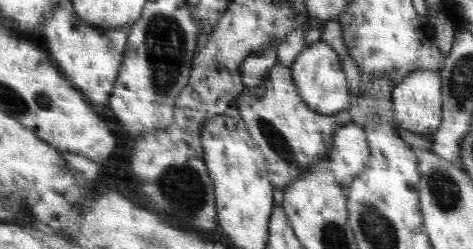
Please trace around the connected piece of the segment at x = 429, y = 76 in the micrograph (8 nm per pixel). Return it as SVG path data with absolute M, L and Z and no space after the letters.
M416 70L410 72L393 87L392 107L398 127L419 134L432 135L441 127L444 117L444 84L439 71Z

